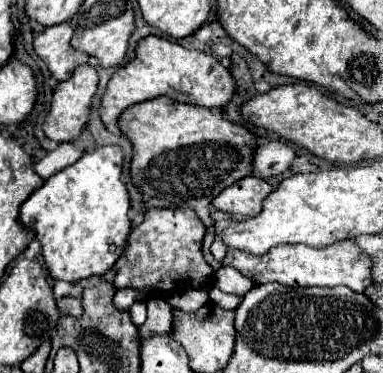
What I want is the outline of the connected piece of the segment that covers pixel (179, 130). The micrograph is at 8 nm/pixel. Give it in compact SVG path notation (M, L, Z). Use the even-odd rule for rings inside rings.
M167 96L131 106L121 114L119 128L133 142L133 184L143 194L167 200L177 208L191 208L197 212L201 222L207 226L202 244L203 256L215 270L219 270L221 266L209 250L215 238L215 222L209 212L211 202L227 186L253 174L253 154L257 144L255 134L227 120L219 108L183 104ZM191 162L195 162L197 168L193 168Z

